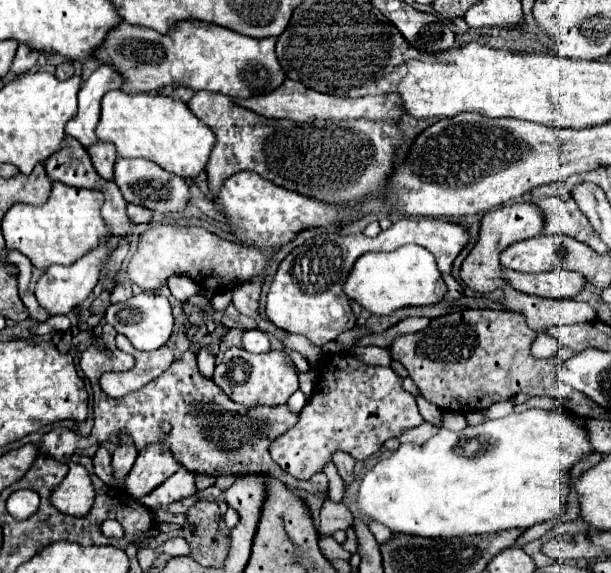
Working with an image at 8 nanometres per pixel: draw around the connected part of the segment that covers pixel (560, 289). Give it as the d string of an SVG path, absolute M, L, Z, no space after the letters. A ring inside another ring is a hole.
M504 268L504 280L524 294L534 294L540 298L570 298L576 292L584 290L586 280L570 270L550 270L542 274L524 274L510 268Z

